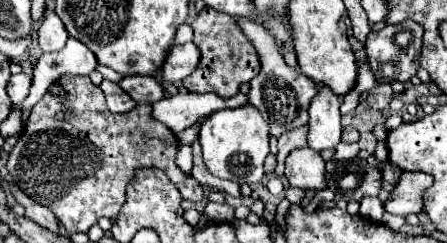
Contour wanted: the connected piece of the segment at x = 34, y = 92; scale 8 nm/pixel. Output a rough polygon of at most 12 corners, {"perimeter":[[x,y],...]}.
{"perimeter":[[69,37],[65,47],[43,53],[33,71],[31,109],[61,75],[89,75],[93,51]]}

